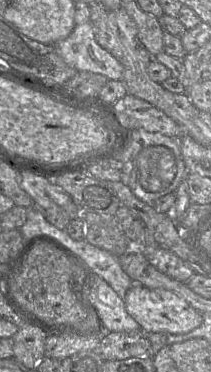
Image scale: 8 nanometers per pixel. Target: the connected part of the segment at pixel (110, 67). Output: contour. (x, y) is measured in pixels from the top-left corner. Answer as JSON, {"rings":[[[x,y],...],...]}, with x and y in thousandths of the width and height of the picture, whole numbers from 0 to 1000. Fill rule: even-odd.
{"rings":[[[427,56],[360,67],[318,102],[256,118],[256,129],[365,191],[479,199],[517,215],[578,215],[583,177],[460,116]]]}

